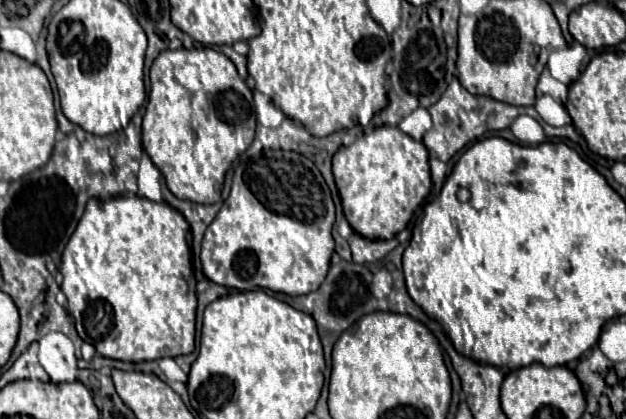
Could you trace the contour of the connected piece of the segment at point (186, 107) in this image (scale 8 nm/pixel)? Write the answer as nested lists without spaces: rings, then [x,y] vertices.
[[[209,47],[167,49],[157,55],[149,71],[151,91],[143,115],[143,149],[163,173],[169,191],[195,203],[215,203],[221,197],[225,173],[231,163],[251,145],[255,137],[257,119],[253,109],[251,89],[239,77],[231,59]]]

